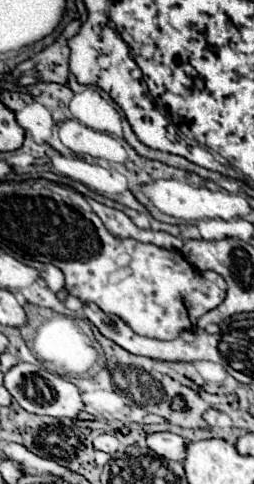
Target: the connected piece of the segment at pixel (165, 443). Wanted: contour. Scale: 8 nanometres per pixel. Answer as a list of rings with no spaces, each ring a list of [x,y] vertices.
[[[169,431],[147,435],[145,447],[155,451],[157,455],[161,455],[165,459],[171,459],[171,461],[183,461],[185,459],[185,439],[175,435],[175,433],[169,433]]]

